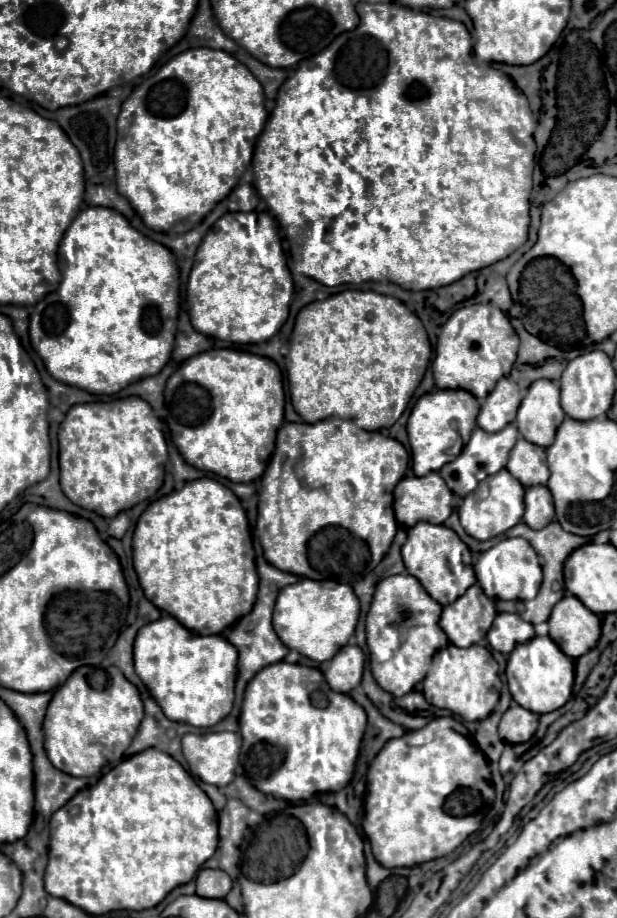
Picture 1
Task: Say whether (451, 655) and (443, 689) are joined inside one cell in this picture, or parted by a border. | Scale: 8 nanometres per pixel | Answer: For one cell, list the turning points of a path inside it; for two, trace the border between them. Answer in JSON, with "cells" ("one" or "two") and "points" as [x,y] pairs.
{"cells":"one","points":[[457,675]]}

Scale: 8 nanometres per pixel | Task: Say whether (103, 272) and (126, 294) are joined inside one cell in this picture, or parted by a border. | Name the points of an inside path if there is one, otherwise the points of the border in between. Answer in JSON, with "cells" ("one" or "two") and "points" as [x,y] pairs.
{"cells":"one","points":[[113,283]]}

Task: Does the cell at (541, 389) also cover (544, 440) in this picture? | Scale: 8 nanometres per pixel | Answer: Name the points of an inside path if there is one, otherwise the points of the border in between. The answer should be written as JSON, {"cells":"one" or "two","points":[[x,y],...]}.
{"cells":"one","points":[[547,403]]}

